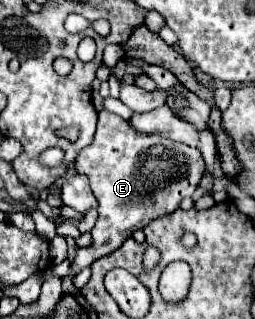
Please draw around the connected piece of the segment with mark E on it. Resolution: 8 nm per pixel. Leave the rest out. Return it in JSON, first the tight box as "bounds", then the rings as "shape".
{"bounds":[69,110,205,274],"shape":[[[107,110],[99,112],[97,134],[91,146],[77,156],[75,170],[89,176],[91,190],[99,202],[99,218],[91,230],[91,248],[79,248],[69,274],[91,266],[97,258],[115,252],[133,232],[143,230],[157,218],[173,214],[183,198],[193,196],[205,172],[203,158],[197,148],[171,142],[163,136],[141,136],[127,122]]]}

